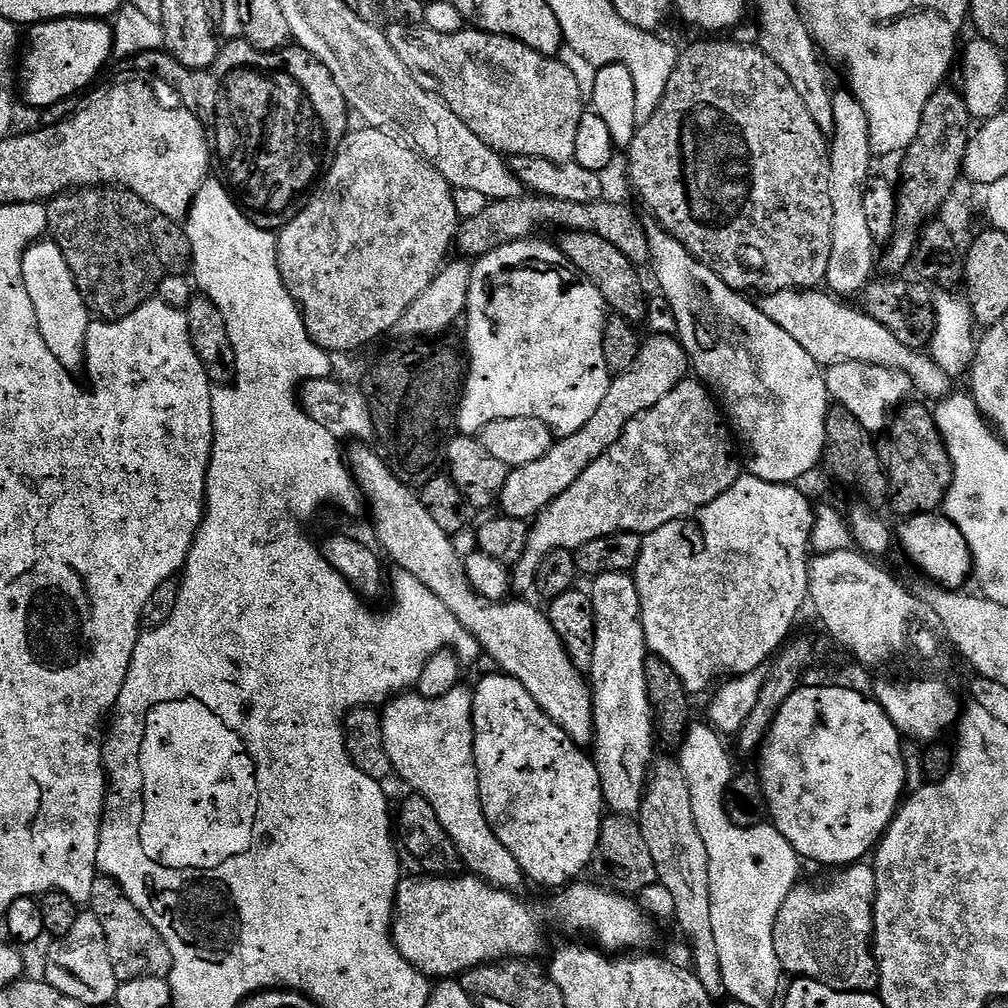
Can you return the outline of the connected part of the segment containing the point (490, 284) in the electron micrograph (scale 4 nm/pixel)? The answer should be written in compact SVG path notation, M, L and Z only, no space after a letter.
M540 240L507 244L472 264L466 309L466 379L454 421L463 435L476 436L498 418L537 418L557 437L573 436L594 418L612 385L614 376L602 348L610 312L602 294L581 277L555 243L543 244Z

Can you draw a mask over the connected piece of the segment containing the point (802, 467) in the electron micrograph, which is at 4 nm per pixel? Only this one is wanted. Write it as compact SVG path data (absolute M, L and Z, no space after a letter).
M655 222L649 223L646 231L650 269L656 275L659 295L669 300L677 320L675 335L688 355L691 371L711 389L735 435L744 439L749 456L749 460L746 460L747 471L775 484L795 485L811 477L826 456L824 443L830 397L822 365L781 326L766 318L755 303L748 301L751 299L747 295L735 292L729 284L722 282L722 278L718 278L718 274L714 274L714 270L688 253L682 241L675 240Z

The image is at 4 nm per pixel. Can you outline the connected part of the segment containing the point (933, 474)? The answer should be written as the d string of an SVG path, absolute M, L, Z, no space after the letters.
M908 402L891 417L878 444L878 455L883 475L892 472L892 488L896 488L896 508L912 512L912 508L932 508L940 500L940 488L948 480L948 451L936 429L933 413L920 404Z

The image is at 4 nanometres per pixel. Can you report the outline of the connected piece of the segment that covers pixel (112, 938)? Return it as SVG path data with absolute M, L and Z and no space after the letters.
M103 874L97 875L90 911L97 916L104 929L110 962L113 963L114 974L120 982L142 978L167 980L168 975L172 973L170 946L162 938L162 934L158 934L158 930L150 926L150 922L141 914L138 906L134 906L134 902L126 898L118 881Z

